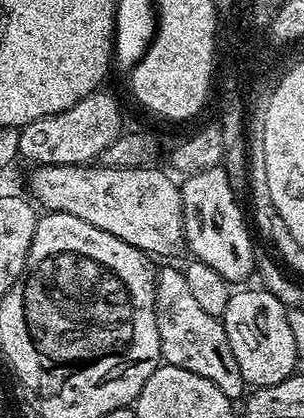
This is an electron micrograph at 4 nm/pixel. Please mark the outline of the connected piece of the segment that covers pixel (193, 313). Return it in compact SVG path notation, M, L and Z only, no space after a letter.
M165 267L157 271L155 309L162 360L168 366L199 373L199 377L214 383L230 401L240 400L246 394L247 385L243 373L239 373L239 361L235 361L235 353L231 353L231 341L227 341L224 322L211 317L211 313L206 313L195 302L184 270Z

